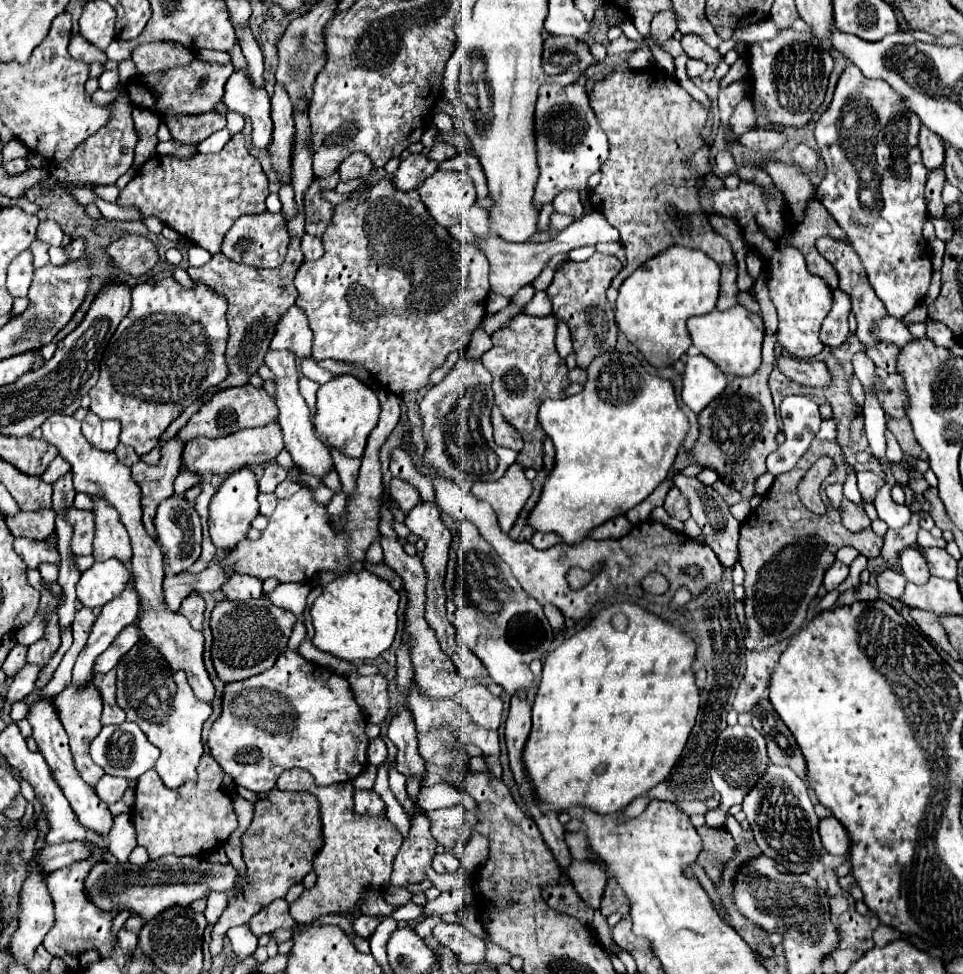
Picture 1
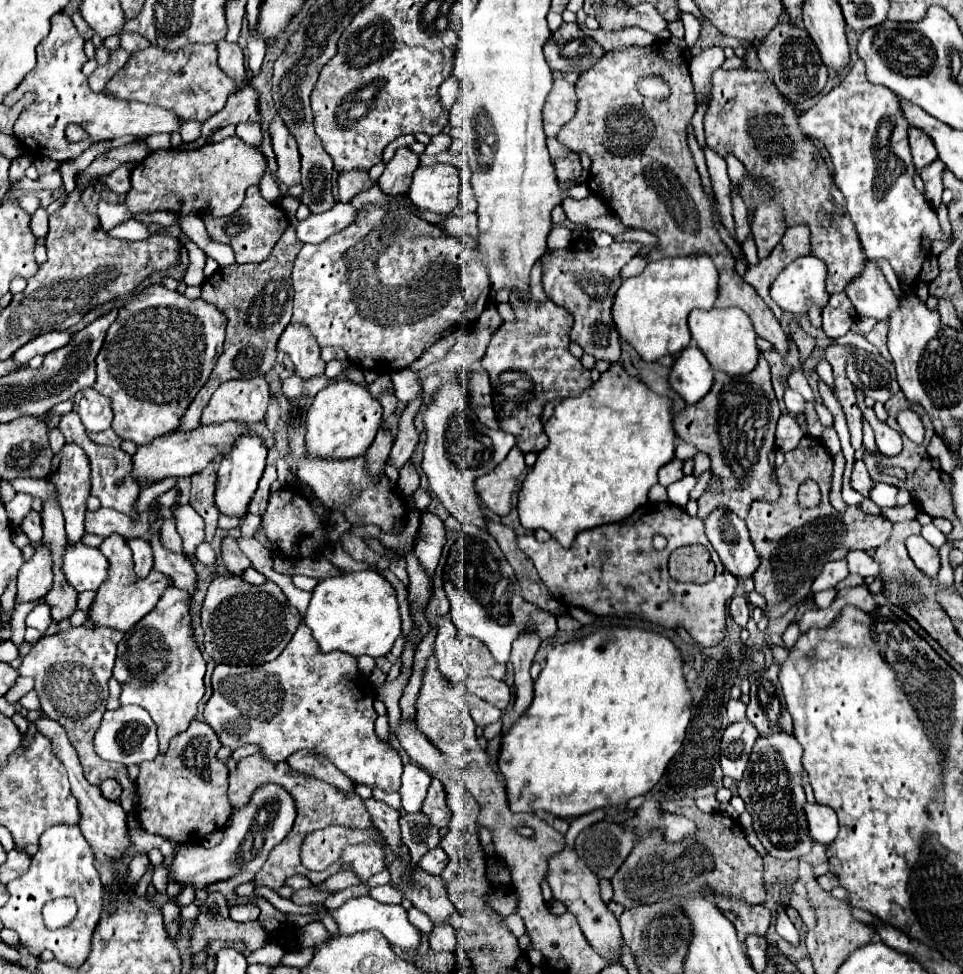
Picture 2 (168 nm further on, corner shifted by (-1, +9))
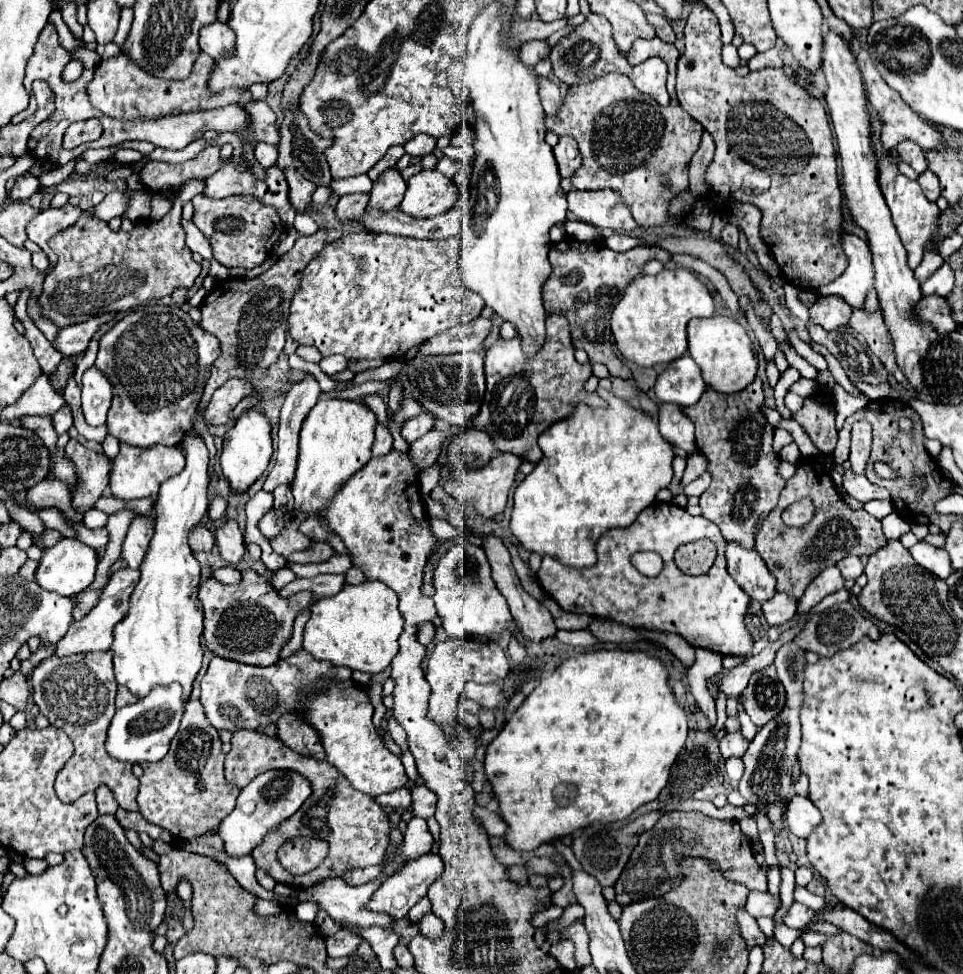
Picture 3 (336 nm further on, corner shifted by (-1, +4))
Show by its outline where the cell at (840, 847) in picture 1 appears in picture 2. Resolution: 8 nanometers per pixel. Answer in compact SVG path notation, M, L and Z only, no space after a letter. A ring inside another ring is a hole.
M805 804L805 816L809 820L809 834L815 842L831 844L837 836L837 814L823 804Z

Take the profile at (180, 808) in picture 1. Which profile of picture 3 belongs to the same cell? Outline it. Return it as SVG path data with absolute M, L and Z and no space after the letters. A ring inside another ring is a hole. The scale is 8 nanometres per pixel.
M191 699L185 707L185 713L183 713L183 719L179 725L179 733L171 741L169 753L157 763L141 763L143 775L139 777L137 803L139 803L139 813L145 817L147 823L167 829L173 835L173 839L177 839L177 841L191 841L191 839L211 833L219 827L219 823L225 819L225 815L229 815L235 809L235 803L239 797L239 789L231 787L223 777L225 755L221 753L221 745L223 743L219 739L219 733L205 719L199 699Z

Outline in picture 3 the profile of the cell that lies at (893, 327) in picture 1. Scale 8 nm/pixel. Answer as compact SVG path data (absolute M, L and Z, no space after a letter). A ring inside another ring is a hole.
M851 233L843 235L843 249L849 257L849 267L837 281L819 289L819 295L841 295L853 309L861 309L867 293L875 285L873 255L869 253L867 243Z

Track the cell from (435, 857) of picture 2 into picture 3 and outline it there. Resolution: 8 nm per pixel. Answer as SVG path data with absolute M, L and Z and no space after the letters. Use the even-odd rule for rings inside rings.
M437 853L421 855L405 865L405 873L397 873L387 879L371 897L369 909L385 911L395 919L407 915L407 911L427 895L431 883L443 875L443 861Z

